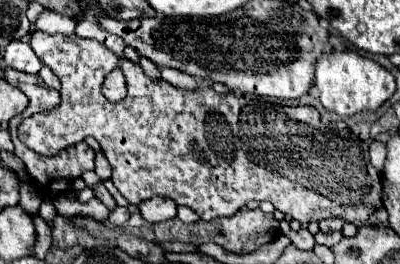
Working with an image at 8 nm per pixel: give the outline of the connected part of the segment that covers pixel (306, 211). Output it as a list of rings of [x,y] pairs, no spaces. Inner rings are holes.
[[[43,31],[31,33],[29,45],[37,53],[37,57],[43,61],[43,65],[47,65],[61,79],[61,105],[57,109],[49,111],[49,113],[37,113],[33,117],[27,117],[21,123],[21,129],[19,129],[21,141],[25,141],[25,145],[29,149],[33,149],[33,151],[37,151],[41,155],[57,155],[61,149],[83,141],[87,135],[93,135],[99,141],[101,149],[105,151],[105,157],[109,159],[109,163],[113,167],[113,183],[115,183],[115,187],[133,205],[139,205],[141,201],[151,199],[153,195],[161,195],[161,197],[169,197],[169,199],[177,201],[177,205],[191,207],[193,211],[199,213],[201,219],[209,221],[209,219],[217,219],[217,217],[235,215],[249,201],[271,201],[275,205],[275,209],[283,211],[291,219],[297,219],[299,223],[311,223],[311,221],[321,221],[321,219],[329,219],[329,217],[341,217],[343,221],[351,221],[351,223],[365,223],[373,215],[373,211],[383,205],[381,203],[381,195],[383,195],[381,175],[379,175],[379,171],[367,159],[367,145],[363,141],[359,141],[355,135],[349,135],[349,133],[343,135],[339,131],[331,131],[331,129],[323,127],[321,125],[321,117],[319,117],[319,113],[317,113],[315,107],[289,107],[289,105],[279,105],[279,103],[267,103],[263,99],[235,97],[233,93],[219,95],[211,87],[199,87],[195,91],[183,91],[183,89],[177,89],[177,87],[169,85],[167,81],[153,81],[151,77],[147,77],[143,73],[143,69],[139,65],[135,65],[135,63],[131,63],[127,59],[125,59],[125,65],[121,65],[121,71],[123,71],[123,75],[127,79],[127,97],[123,101],[119,101],[119,103],[111,103],[111,101],[107,101],[103,97],[101,87],[103,87],[105,75],[111,73],[119,65],[117,65],[117,57],[113,57],[113,53],[109,53],[109,49],[105,49],[105,45],[101,45],[99,41],[93,41],[93,39],[81,39],[75,33],[71,33],[71,35],[61,35],[61,33],[49,35],[49,33],[43,33]],[[275,143],[281,145],[281,147],[289,145],[289,151],[313,151],[313,147],[309,147],[309,145],[331,145],[331,147],[335,145],[335,149],[353,149],[355,147],[355,155],[289,155],[289,153],[275,153],[273,151],[273,145]]]

